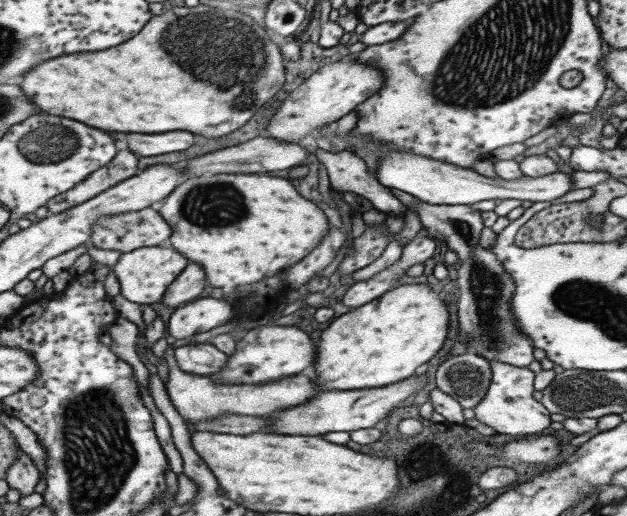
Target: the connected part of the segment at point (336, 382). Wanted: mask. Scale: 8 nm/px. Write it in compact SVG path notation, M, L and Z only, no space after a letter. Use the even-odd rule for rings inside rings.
M426 284L397 285L335 318L323 332L317 344L315 380L321 390L361 390L394 385L414 375L415 369L433 358L445 342L449 316L443 296Z

